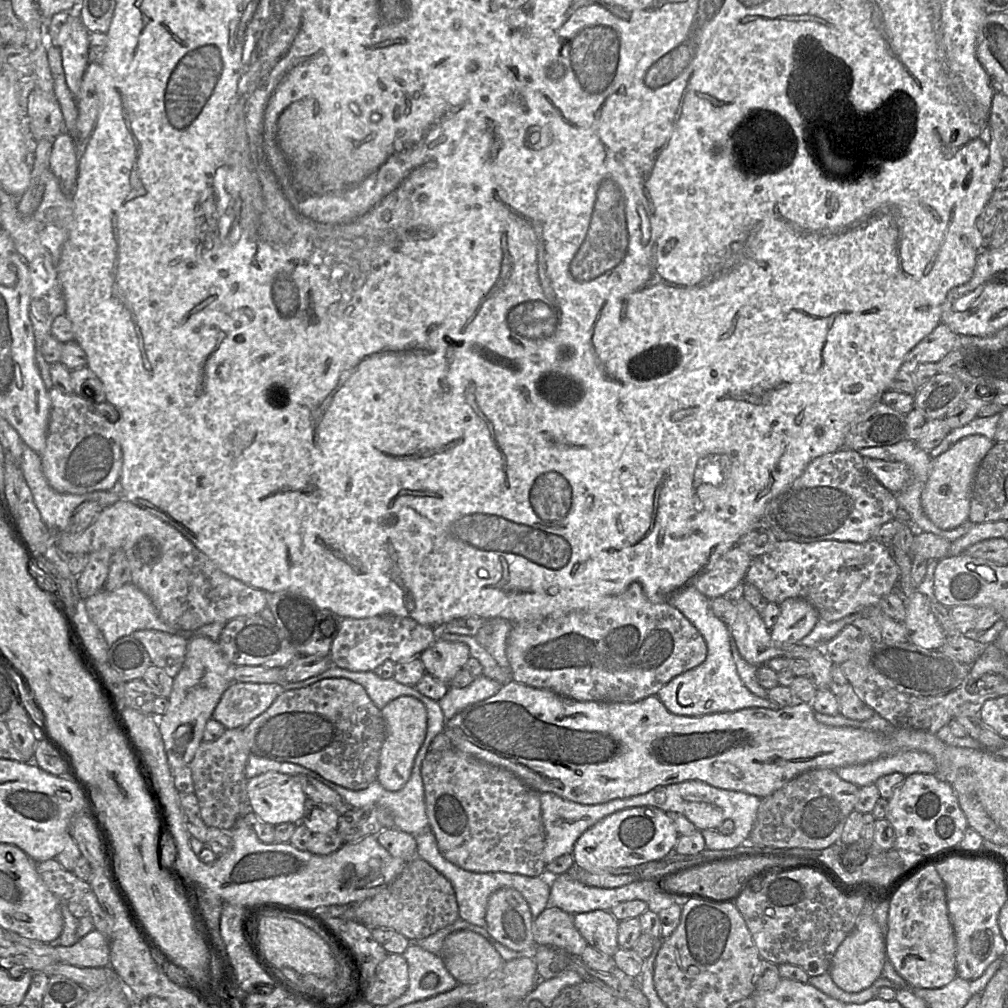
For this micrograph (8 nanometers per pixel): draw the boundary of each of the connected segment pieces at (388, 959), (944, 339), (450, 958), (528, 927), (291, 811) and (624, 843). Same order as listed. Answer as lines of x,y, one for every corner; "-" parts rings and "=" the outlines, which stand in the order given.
388,953
378,964
372,981
366,982
359,995
374,1006
384,1006
403,995
409,985
409,966
403,954
=
940,322
908,352
900,369
913,373
919,364
939,362
954,348
959,337
=
469,930
449,934
441,958
446,969
463,984
478,982
507,962
483,936
=
500,888
488,899
486,930
506,948
532,955
536,946
532,926
533,916
524,897
513,888
=
268,771
248,779
251,810
273,826
302,823
307,795
296,776
=
631,807
610,814
587,829
577,839
572,856
576,865
592,873
634,868
666,857
675,850
679,836
673,821
661,809

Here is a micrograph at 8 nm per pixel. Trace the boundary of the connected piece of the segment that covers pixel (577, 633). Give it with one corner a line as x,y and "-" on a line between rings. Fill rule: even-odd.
639,583
631,584
623,593
604,598
585,611
573,611
535,623
514,625
507,638
506,655
514,682
534,688
551,690
559,695
578,700
596,702
638,702
658,692
673,678
702,664
707,657
707,645
696,627
668,602
653,603
645,595

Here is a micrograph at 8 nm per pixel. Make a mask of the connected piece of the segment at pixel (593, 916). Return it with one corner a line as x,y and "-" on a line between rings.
594,910
573,915
573,923
581,936
600,952
613,956
618,945
618,924
610,911

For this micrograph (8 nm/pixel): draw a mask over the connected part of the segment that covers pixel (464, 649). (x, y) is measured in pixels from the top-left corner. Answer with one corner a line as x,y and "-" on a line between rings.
437,638
419,658
428,674
449,683
470,658
470,649
464,643

